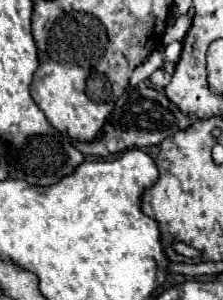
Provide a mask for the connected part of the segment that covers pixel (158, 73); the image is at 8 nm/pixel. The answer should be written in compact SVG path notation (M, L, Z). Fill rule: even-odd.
M156 69L152 75L150 75L150 83L156 87L156 89L164 89L168 83L170 83L170 75L164 71L164 69Z

